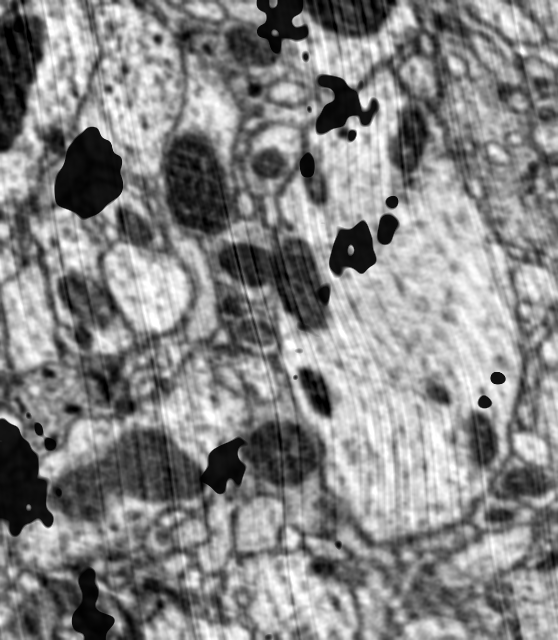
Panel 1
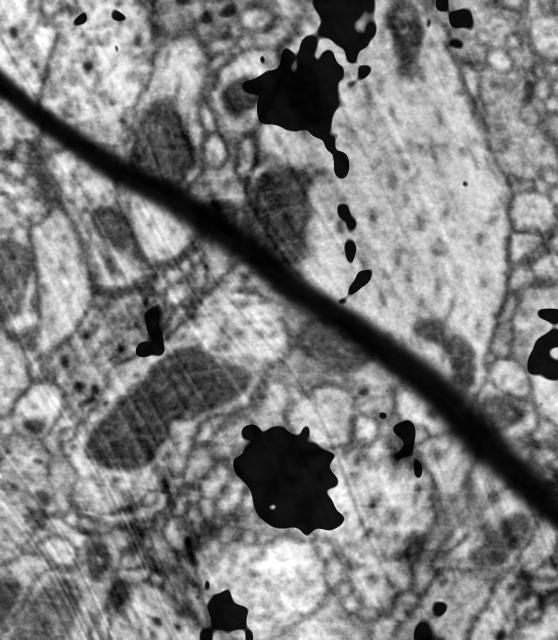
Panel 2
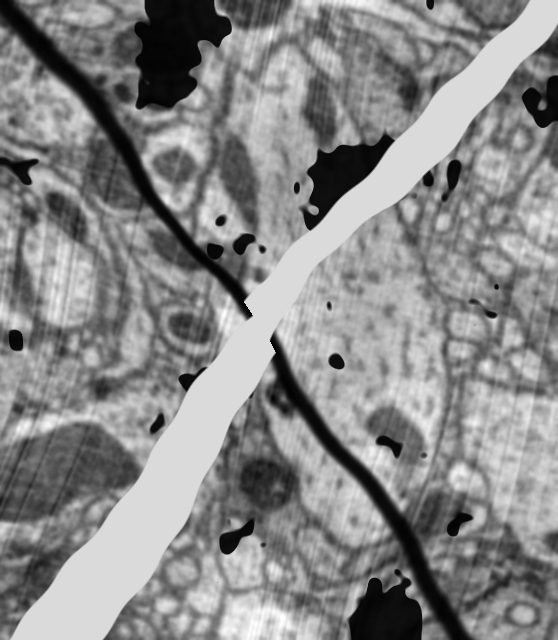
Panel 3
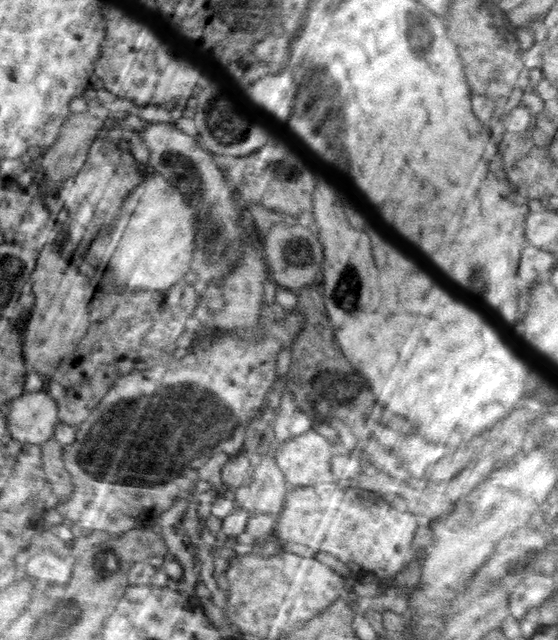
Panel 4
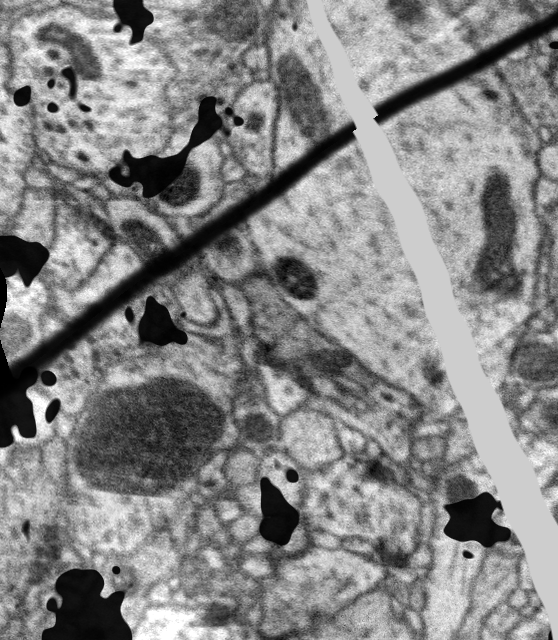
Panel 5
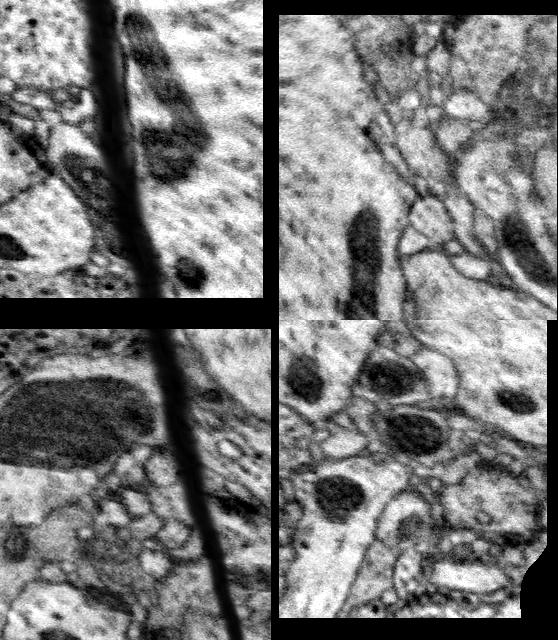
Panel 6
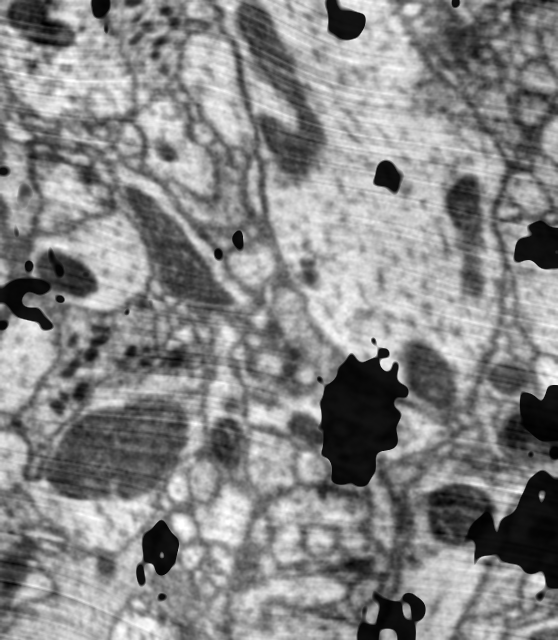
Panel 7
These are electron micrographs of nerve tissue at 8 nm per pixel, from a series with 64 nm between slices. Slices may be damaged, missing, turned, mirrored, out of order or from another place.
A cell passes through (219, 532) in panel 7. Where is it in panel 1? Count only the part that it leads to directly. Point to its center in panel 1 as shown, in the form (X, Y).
(212, 557)

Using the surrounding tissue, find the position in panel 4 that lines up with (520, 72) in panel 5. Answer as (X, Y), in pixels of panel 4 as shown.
(515, 142)

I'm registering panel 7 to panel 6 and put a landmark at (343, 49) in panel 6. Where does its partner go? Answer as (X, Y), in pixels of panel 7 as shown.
(406, 44)

